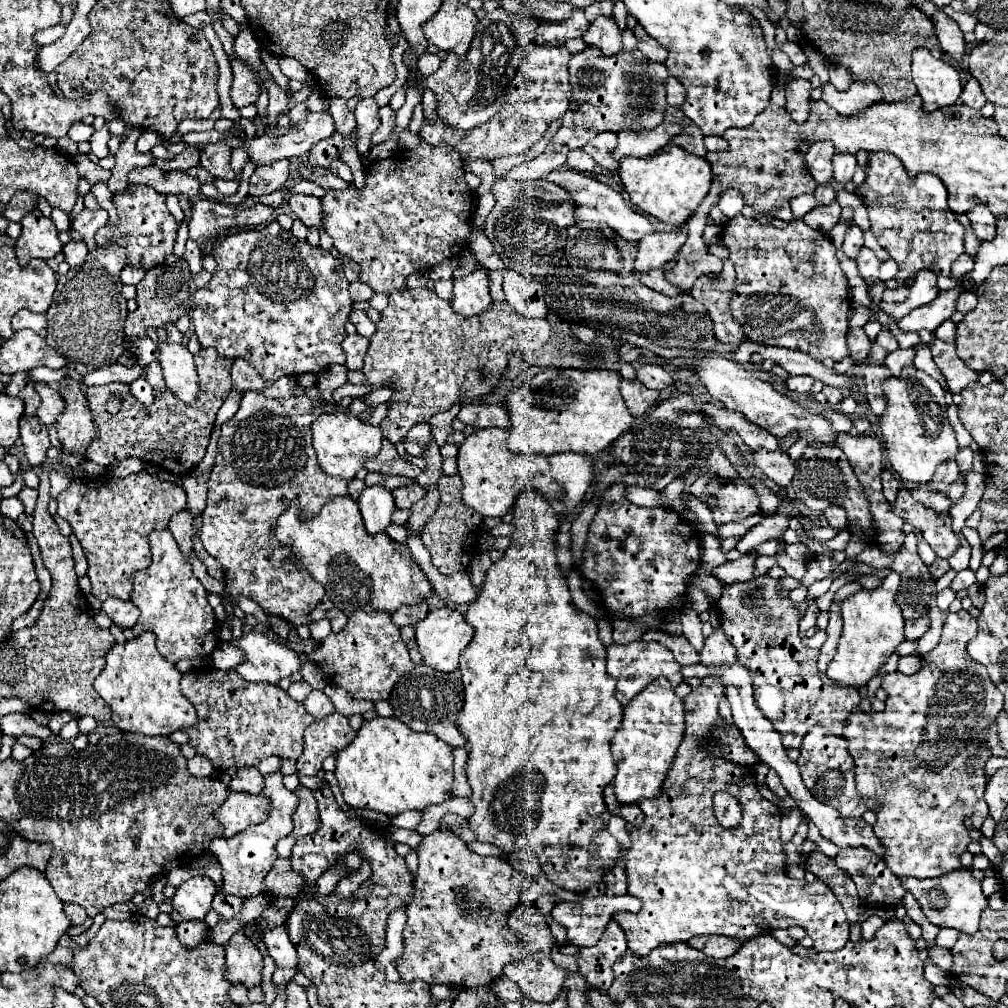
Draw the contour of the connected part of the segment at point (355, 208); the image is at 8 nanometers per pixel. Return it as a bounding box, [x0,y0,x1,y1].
[321,142,473,294]

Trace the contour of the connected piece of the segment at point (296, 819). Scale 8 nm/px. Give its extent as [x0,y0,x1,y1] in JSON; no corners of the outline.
[291,786,317,838]

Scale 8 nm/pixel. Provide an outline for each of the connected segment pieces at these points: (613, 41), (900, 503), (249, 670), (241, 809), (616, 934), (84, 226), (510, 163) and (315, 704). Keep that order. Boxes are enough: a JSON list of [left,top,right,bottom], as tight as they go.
[[583,16,623,56],[893,490,959,558],[231,632,303,684],[215,792,263,838],[561,920,627,992],[71,208,107,248],[491,155,517,177],[305,690,335,718]]

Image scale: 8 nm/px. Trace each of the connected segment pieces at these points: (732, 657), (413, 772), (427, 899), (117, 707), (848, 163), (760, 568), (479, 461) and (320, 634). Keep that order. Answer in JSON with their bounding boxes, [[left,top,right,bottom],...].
[[701,630,737,666],[335,718,453,816],[397,828,529,988],[95,632,197,736],[833,154,857,186],[754,556,777,578],[457,428,593,518],[309,618,331,640]]

